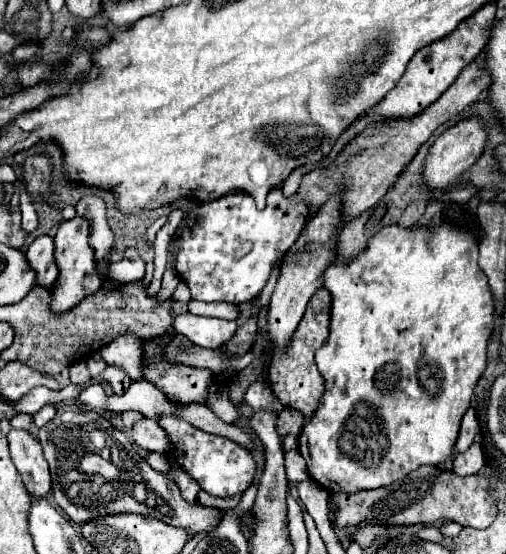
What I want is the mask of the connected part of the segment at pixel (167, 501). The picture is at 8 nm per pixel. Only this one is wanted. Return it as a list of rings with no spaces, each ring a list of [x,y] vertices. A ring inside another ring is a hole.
[[[79,410],[57,412],[51,422],[39,428],[37,440],[51,468],[51,498],[79,526],[111,512],[135,512],[187,528],[189,534],[195,536],[197,532],[215,528],[223,518],[223,512],[217,508],[187,504],[177,484],[165,474],[155,472],[133,446],[131,438],[95,410],[81,410],[81,414]],[[139,484],[143,484],[147,492],[137,496],[135,488]],[[149,496],[153,496],[155,502],[149,502]]]

